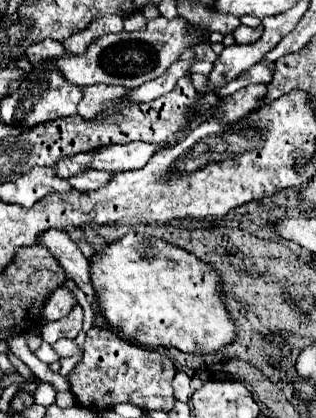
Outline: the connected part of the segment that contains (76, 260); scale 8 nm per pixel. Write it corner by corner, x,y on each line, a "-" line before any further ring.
45,230
41,238
37,238
37,244
45,246
57,262
61,262
61,268
65,270
67,278
71,278
93,302
93,284
89,276
89,260
81,254
77,244
67,236
63,230

